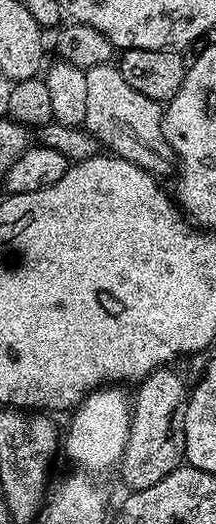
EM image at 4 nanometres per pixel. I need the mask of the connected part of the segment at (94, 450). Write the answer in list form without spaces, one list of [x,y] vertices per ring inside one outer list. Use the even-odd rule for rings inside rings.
[[[103,387],[87,393],[69,414],[70,434],[65,434],[64,447],[82,469],[102,473],[105,469],[117,470],[129,439],[132,397],[122,387]]]

